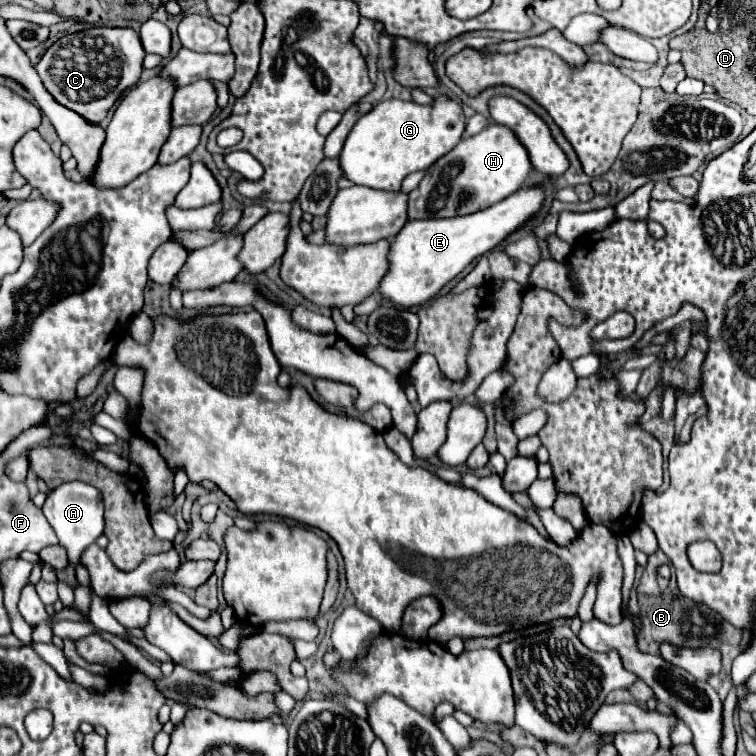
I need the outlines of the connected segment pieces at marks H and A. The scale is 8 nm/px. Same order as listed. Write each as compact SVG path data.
M492 123L478 135L464 137L450 153L440 157L436 165L426 171L420 185L408 195L408 217L456 217L482 211L518 191L530 171L532 163L528 151L514 131L500 123Z
M72 481L72 483L62 483L56 491L52 491L44 505L42 505L42 513L48 519L48 523L52 525L52 529L56 531L60 545L68 551L68 567L62 571L56 571L56 579L70 585L72 589L78 587L74 569L78 565L78 559L82 555L82 551L92 545L104 531L104 505L102 505L102 495L92 487L86 485L82 481Z

